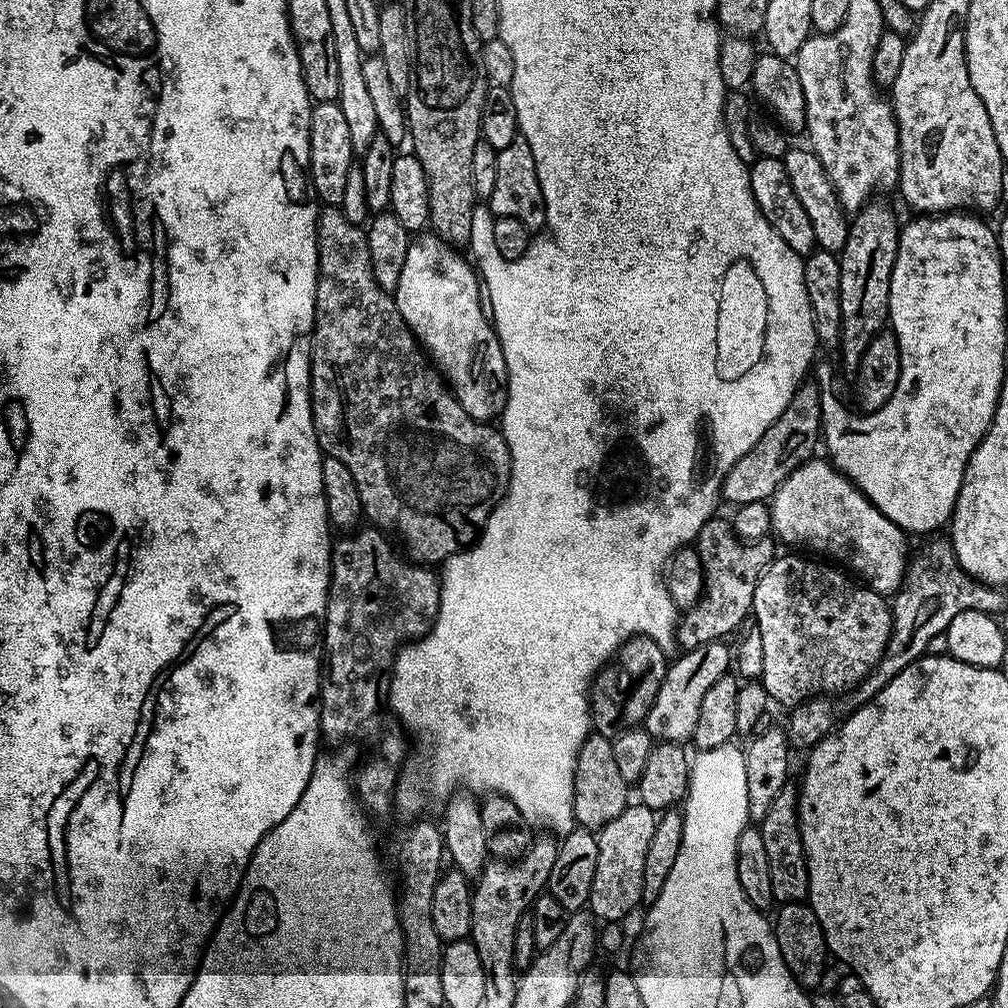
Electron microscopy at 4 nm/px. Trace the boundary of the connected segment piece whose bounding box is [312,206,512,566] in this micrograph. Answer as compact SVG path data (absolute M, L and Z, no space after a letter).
M338 206L321 207L316 220L316 245L318 246L318 266L320 273L316 279L316 325L312 328L312 421L321 449L327 455L338 458L350 466L354 482L358 482L358 498L364 507L364 516L381 530L393 528L404 539L408 547L407 555L413 561L425 566L440 566L455 552L463 552L479 537L492 511L499 506L508 493L508 483L512 477L512 459L508 443L499 427L483 420L475 420L452 395L445 379L430 363L423 347L418 343L408 324L398 314L395 299L378 282L374 282L374 270L370 266L370 246L367 231L361 225L350 222Z

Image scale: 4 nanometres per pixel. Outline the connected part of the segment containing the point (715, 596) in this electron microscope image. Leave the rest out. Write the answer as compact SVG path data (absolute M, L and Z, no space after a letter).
M720 519L708 520L706 526L698 530L694 541L696 553L704 567L704 592L700 595L700 601L679 617L676 625L676 642L684 650L715 640L723 641L728 638L724 636L730 635L736 627L739 629L749 619L758 578L762 578L774 559L771 539L742 541L734 534L731 523Z

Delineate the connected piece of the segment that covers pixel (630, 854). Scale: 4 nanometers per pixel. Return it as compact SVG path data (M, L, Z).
M639 802L628 807L598 832L598 870L594 870L594 886L588 899L593 917L601 921L623 921L635 904L641 903L642 866L646 866L646 849L654 838L657 813Z

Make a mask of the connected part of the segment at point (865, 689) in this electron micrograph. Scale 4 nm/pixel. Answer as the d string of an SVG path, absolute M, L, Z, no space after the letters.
M947 539L930 541L917 556L915 553L911 557L904 574L904 581L900 583L900 590L891 597L892 633L882 658L873 671L843 693L842 699L846 711L844 712L843 706L836 701L839 700L836 698L832 698L832 701L808 698L797 703L789 711L793 712L789 714L788 724L786 723L789 745L793 749L811 750L822 737L833 731L834 725L845 713L857 712L862 705L873 700L888 685L890 678L902 674L906 666L910 666L925 655L930 638L947 633L950 622L954 622L958 614L966 610L978 610L989 614L1003 613L1006 607L1004 607L1004 596L1000 592L1003 591L999 587L983 584L970 574L966 574Z

